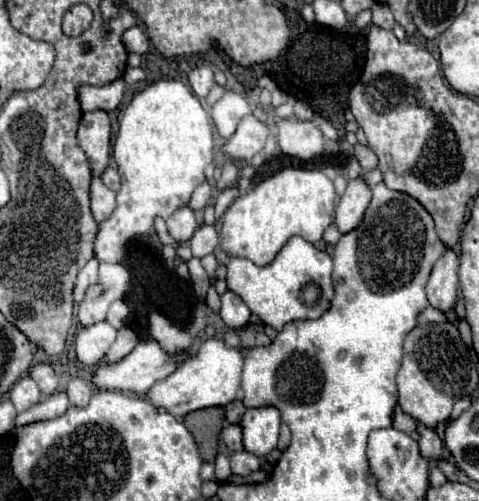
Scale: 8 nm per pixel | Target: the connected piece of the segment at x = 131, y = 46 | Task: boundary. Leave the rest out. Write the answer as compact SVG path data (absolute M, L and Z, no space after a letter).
M131 27L131 29L123 31L123 45L125 45L127 51L141 55L141 53L145 53L149 49L149 39L141 31L141 27Z

